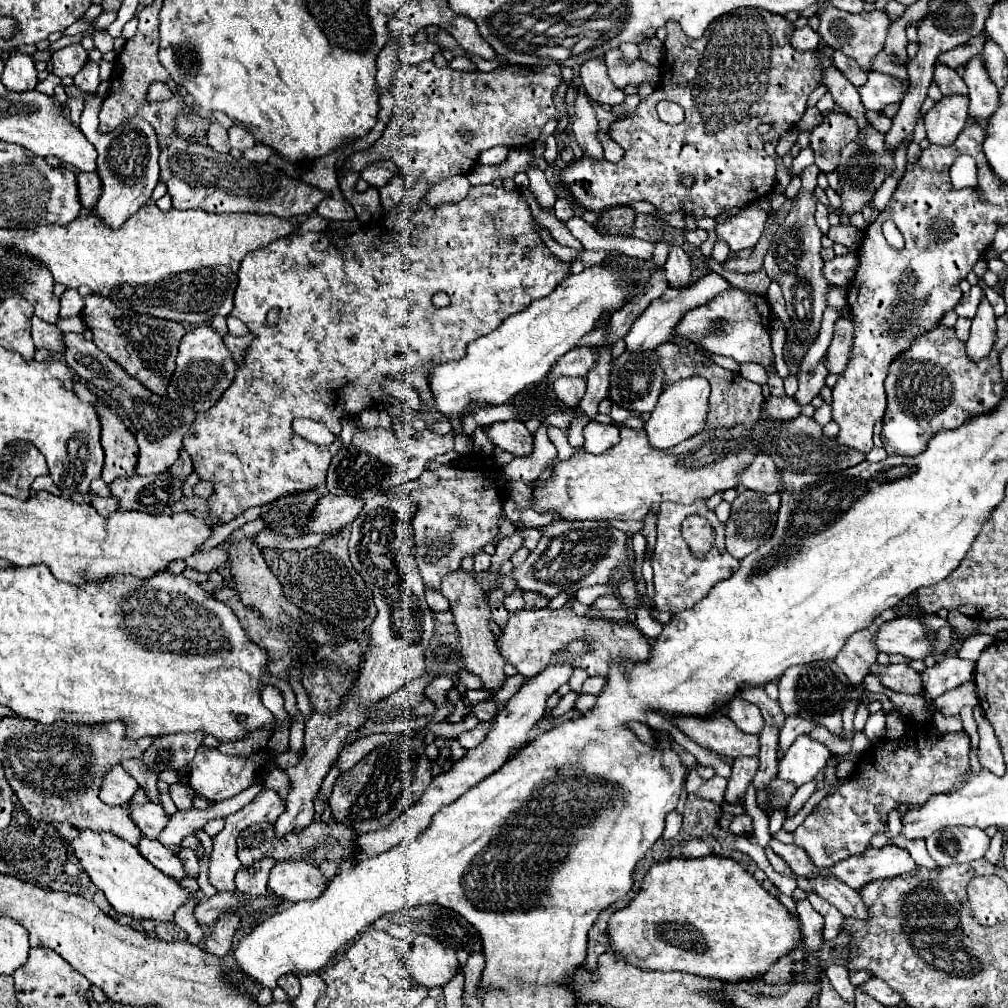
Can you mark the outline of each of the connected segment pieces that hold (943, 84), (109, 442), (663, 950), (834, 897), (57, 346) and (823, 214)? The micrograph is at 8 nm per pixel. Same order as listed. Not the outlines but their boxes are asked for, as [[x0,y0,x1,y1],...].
[[932,63,968,95],[96,405,138,483],[608,855,802,983],[808,877,868,919],[30,317,64,355],[816,203,830,235]]

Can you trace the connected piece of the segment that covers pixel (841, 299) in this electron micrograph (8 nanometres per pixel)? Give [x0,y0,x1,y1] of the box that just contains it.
[826,285,846,311]

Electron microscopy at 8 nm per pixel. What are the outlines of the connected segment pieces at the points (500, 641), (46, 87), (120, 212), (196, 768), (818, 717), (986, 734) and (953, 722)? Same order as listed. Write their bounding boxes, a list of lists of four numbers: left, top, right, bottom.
[[496,605,650,679],[36,73,61,105],[80,95,158,229],[188,745,264,801],[778,661,854,737],[974,705,1006,775],[932,715,962,733]]

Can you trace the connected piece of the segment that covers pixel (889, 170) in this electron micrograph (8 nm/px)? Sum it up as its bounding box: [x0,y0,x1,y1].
[836,125,894,215]

